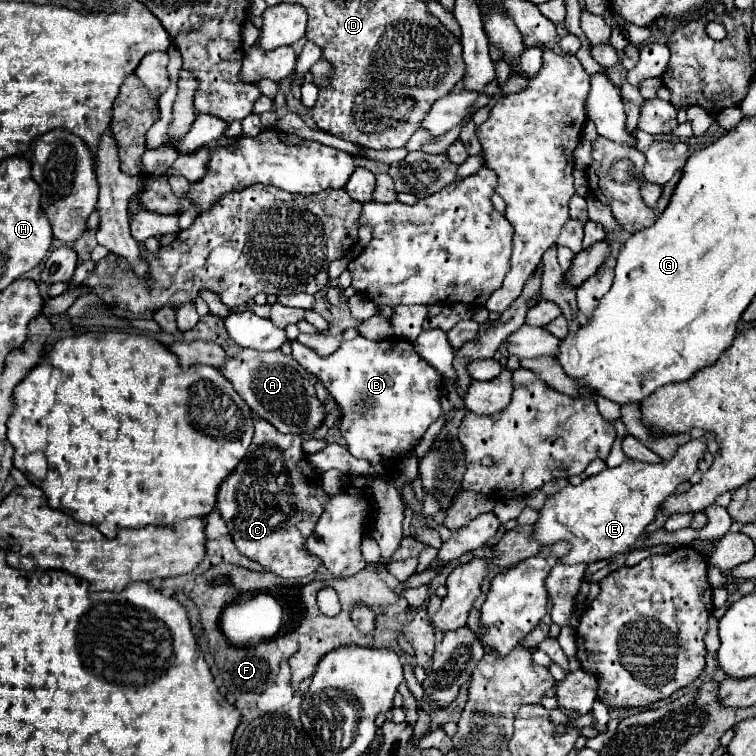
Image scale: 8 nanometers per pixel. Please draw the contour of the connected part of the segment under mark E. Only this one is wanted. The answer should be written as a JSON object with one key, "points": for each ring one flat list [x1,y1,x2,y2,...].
{"points":[[705,434,699,440,691,440,679,446,673,458,657,464,627,458,621,466,605,468,603,472,585,478,579,486,559,490,549,496,541,508,539,520,535,522,535,538,541,544,555,544,559,540,569,542,571,552,563,556,563,564,591,564,629,552,645,528,655,520,665,498,697,470,697,462,705,454,707,442,713,438,713,434]]}

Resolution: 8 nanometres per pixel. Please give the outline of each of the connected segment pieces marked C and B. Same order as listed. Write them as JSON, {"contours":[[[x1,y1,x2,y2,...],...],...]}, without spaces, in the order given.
{"contours":[[[253,416,255,436,239,468,219,486,217,506,243,556,257,560,283,578,301,578,323,564,303,552,307,536,313,536,323,506,331,498,319,484,321,474,309,464,299,434,281,434,273,424]],[[363,336,343,342,337,352,333,352,327,358,317,356,315,350,294,342,291,344,293,358,311,374,315,374,327,388,327,392,337,400,343,412,341,420,341,434,347,440,347,448,353,456,357,458,367,458,373,466,371,474,385,474,389,472,387,458,395,458,393,462,397,464,399,458,413,450,417,446,417,440,425,434,425,430,441,416,441,386,443,386,443,376,431,368,413,348,409,340,403,338,387,338,381,342,375,340,365,340]]]}

